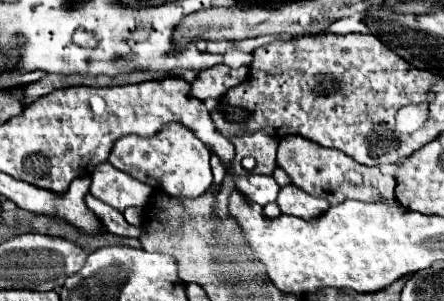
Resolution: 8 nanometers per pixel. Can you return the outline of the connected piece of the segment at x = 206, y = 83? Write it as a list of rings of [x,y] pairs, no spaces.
[[[215,65],[199,73],[199,79],[191,83],[191,95],[205,101],[219,101],[229,89],[241,85],[249,77],[249,67],[243,65],[233,69],[229,65]]]

